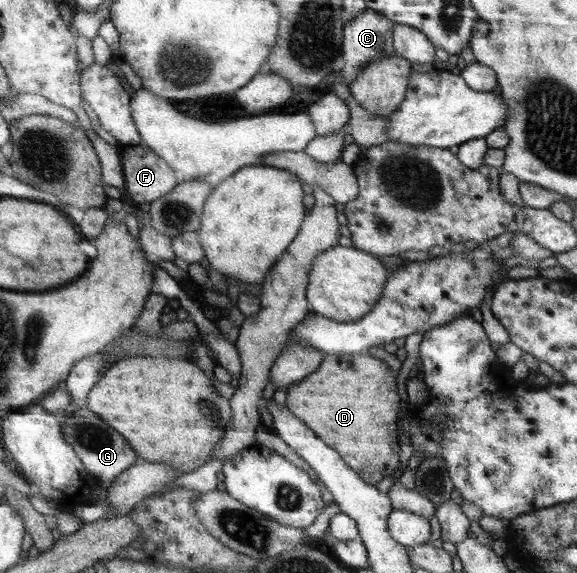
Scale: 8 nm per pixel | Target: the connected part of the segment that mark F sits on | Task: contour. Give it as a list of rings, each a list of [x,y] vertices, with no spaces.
[[[142,143],[121,148],[121,163],[127,197],[136,203],[160,200],[180,183],[169,163]]]

